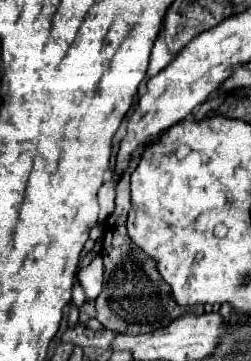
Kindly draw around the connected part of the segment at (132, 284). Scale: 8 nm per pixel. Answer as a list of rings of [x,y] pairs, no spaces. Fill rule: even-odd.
[[[136,152],[120,176],[116,186],[116,208],[108,216],[104,224],[104,238],[102,238],[102,260],[104,260],[104,290],[96,298],[96,320],[118,334],[146,334],[156,328],[164,328],[182,316],[184,312],[202,314],[204,306],[180,306],[172,298],[170,286],[162,280],[156,270],[156,260],[146,256],[136,244],[132,244],[128,230],[126,230],[126,216],[130,210],[130,174],[140,162],[140,152]]]

